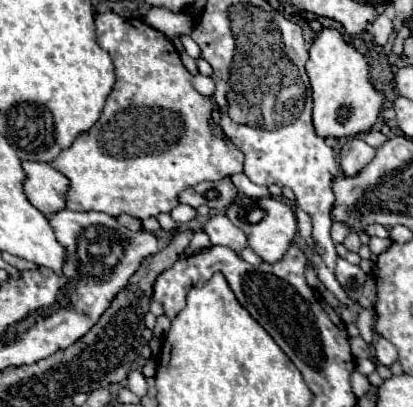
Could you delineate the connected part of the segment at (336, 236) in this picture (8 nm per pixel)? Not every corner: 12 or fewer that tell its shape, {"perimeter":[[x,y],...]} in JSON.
{"perimeter":[[333,221],[330,236],[335,244],[342,243],[350,229]]}

